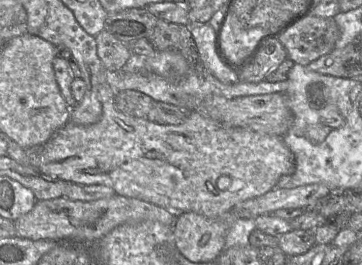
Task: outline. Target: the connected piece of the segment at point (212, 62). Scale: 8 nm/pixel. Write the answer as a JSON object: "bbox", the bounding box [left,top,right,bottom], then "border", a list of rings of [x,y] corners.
{"bbox":[190,23,240,84],"border":[[[209,23],[190,25],[190,31],[203,68],[224,84],[240,82],[235,71],[227,66],[218,55],[217,43],[219,33],[215,32]]]}

